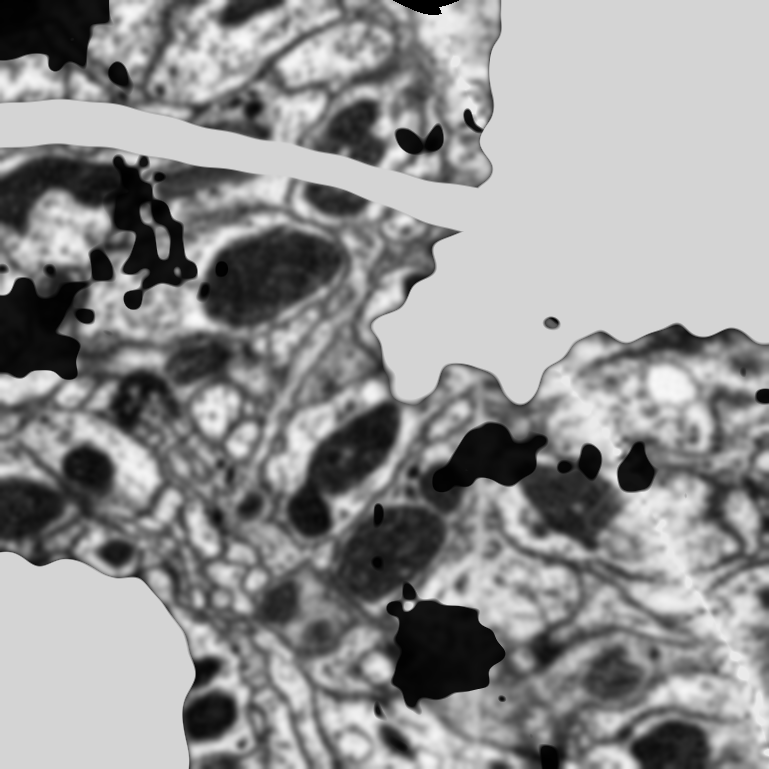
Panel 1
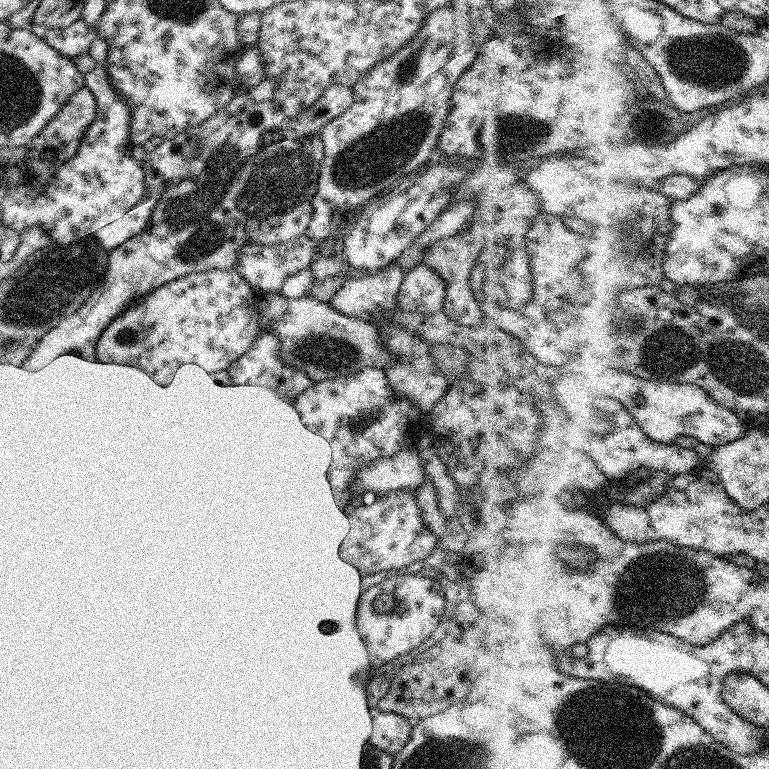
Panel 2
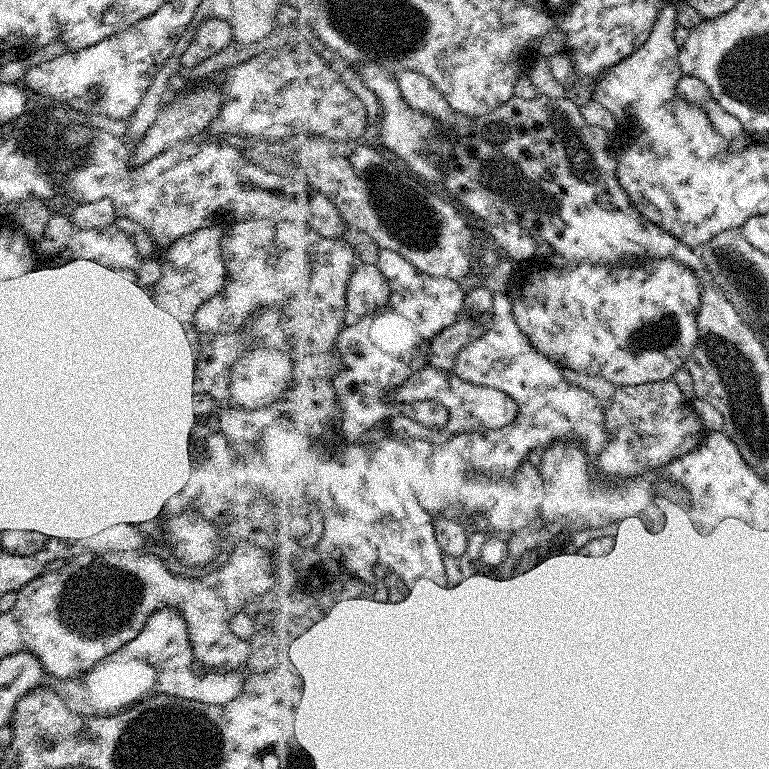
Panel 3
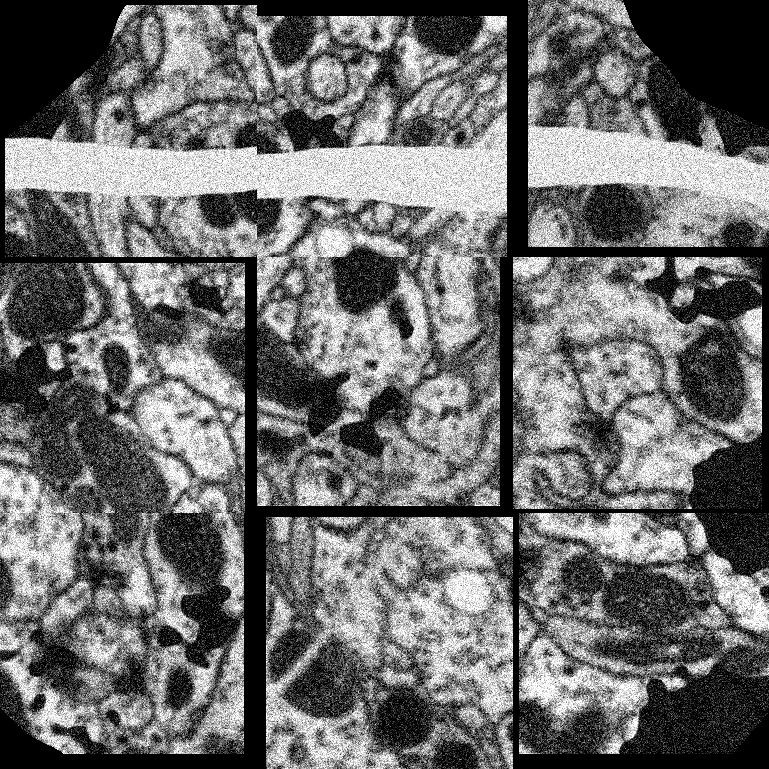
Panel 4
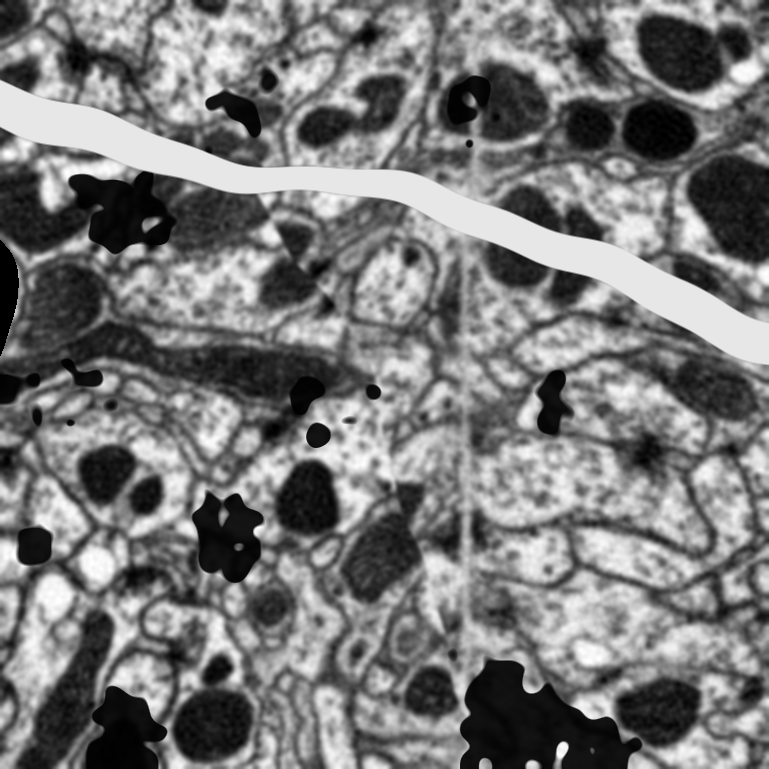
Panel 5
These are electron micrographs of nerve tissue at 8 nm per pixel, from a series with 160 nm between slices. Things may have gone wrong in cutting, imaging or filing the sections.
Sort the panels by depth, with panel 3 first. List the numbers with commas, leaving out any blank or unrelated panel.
3, 2, 4, 5, 1

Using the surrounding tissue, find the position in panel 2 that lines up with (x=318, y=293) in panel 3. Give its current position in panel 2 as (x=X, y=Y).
(x=472, y=297)

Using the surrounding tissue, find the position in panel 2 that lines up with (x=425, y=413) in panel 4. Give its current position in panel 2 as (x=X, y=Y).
(x=449, y=416)

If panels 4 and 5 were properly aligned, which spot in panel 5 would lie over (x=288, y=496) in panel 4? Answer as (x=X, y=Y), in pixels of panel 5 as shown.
(x=376, y=254)

